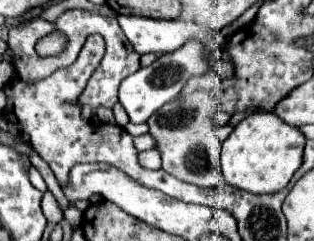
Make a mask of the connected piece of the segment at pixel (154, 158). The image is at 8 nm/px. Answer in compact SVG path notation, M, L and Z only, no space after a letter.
M150 149L150 151L144 151L138 155L138 163L146 169L160 169L160 155L156 149Z

